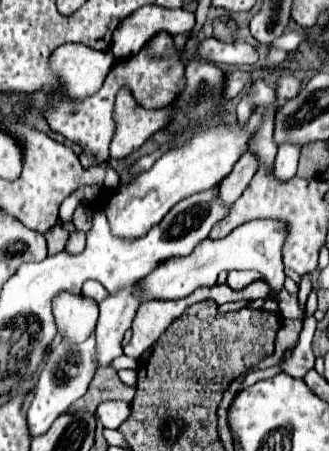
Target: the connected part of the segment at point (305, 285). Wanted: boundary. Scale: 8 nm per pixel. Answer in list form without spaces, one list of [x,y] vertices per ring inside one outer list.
[[[304,275],[304,277],[302,277],[302,281],[300,281],[300,293],[298,293],[298,303],[300,303],[300,311],[302,311],[302,313],[304,313],[304,309],[306,309],[306,299],[308,299],[310,291],[312,291],[310,277],[308,277],[308,275]]]

